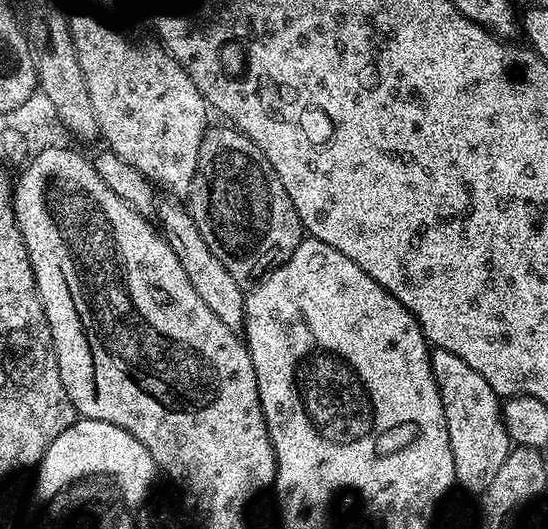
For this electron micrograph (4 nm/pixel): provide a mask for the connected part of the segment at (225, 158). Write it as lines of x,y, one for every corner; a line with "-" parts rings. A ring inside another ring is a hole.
226,127
227,129
208,128
207,133
203,136
201,143
201,155
197,159
197,171
193,175
193,183
191,190
185,194
185,205
189,210
193,223
197,223
197,231
201,231
201,239
205,239
205,244
208,245
209,251
213,251
213,255
217,255
217,259
225,265
225,271
229,271
229,275
240,283
258,283
272,273
274,269
280,265
287,264
287,260
293,255
293,251
297,251
300,241
304,240
305,230
301,219
297,215
297,211
293,207
293,203
289,199
289,195
285,191
285,187
281,187
281,179
273,171
271,164
265,159
263,152
256,147
244,133
240,133
234,127

